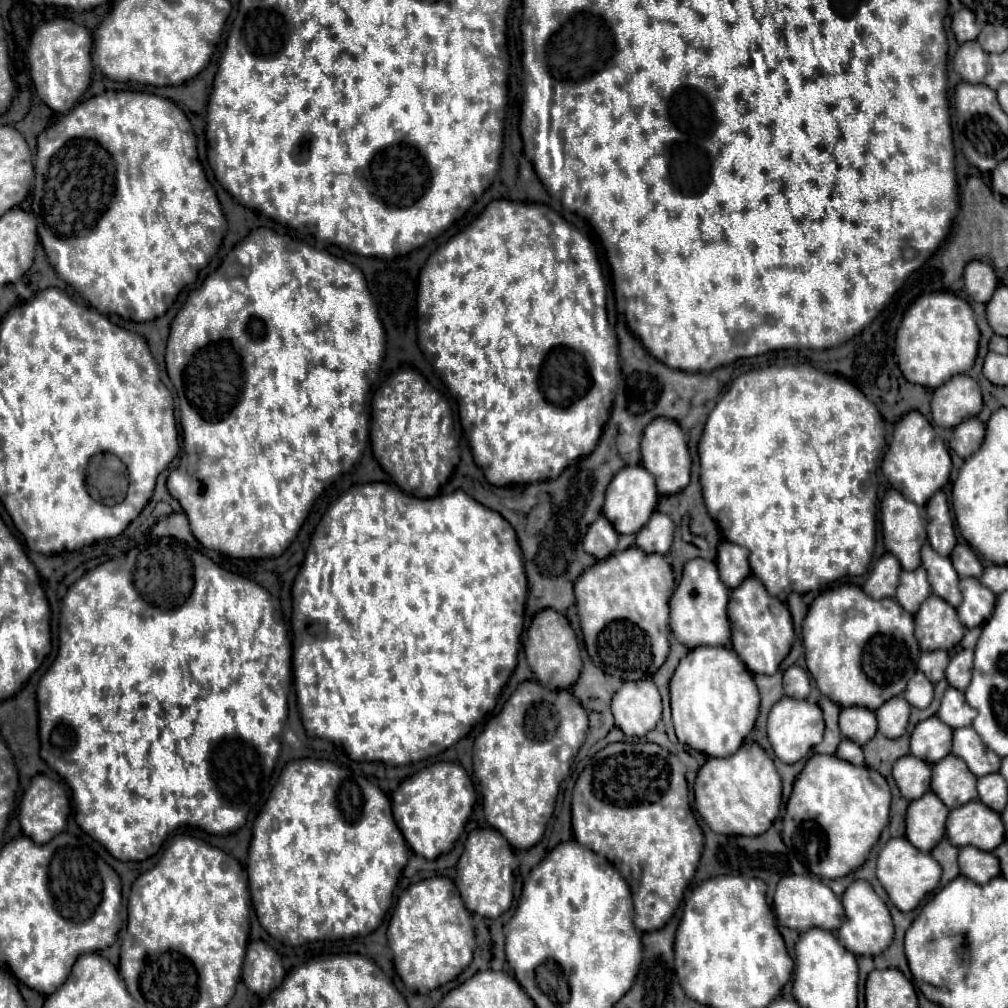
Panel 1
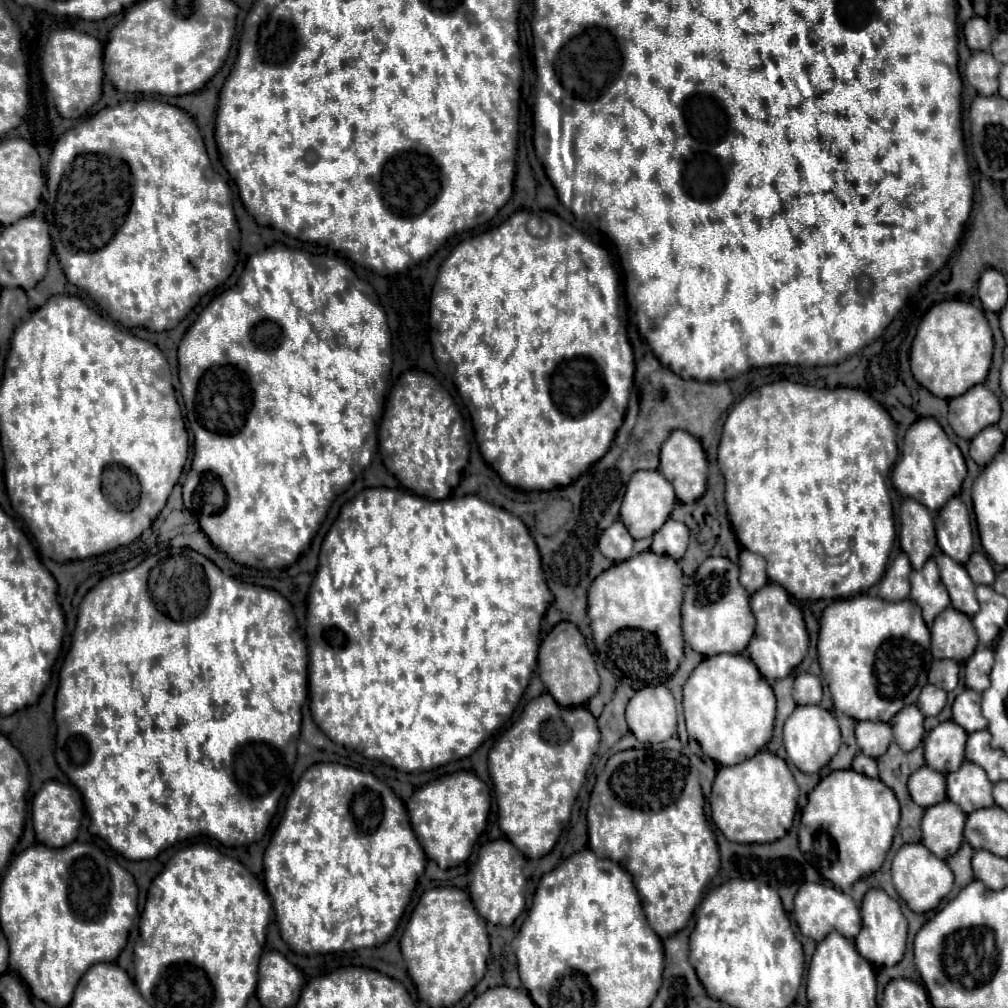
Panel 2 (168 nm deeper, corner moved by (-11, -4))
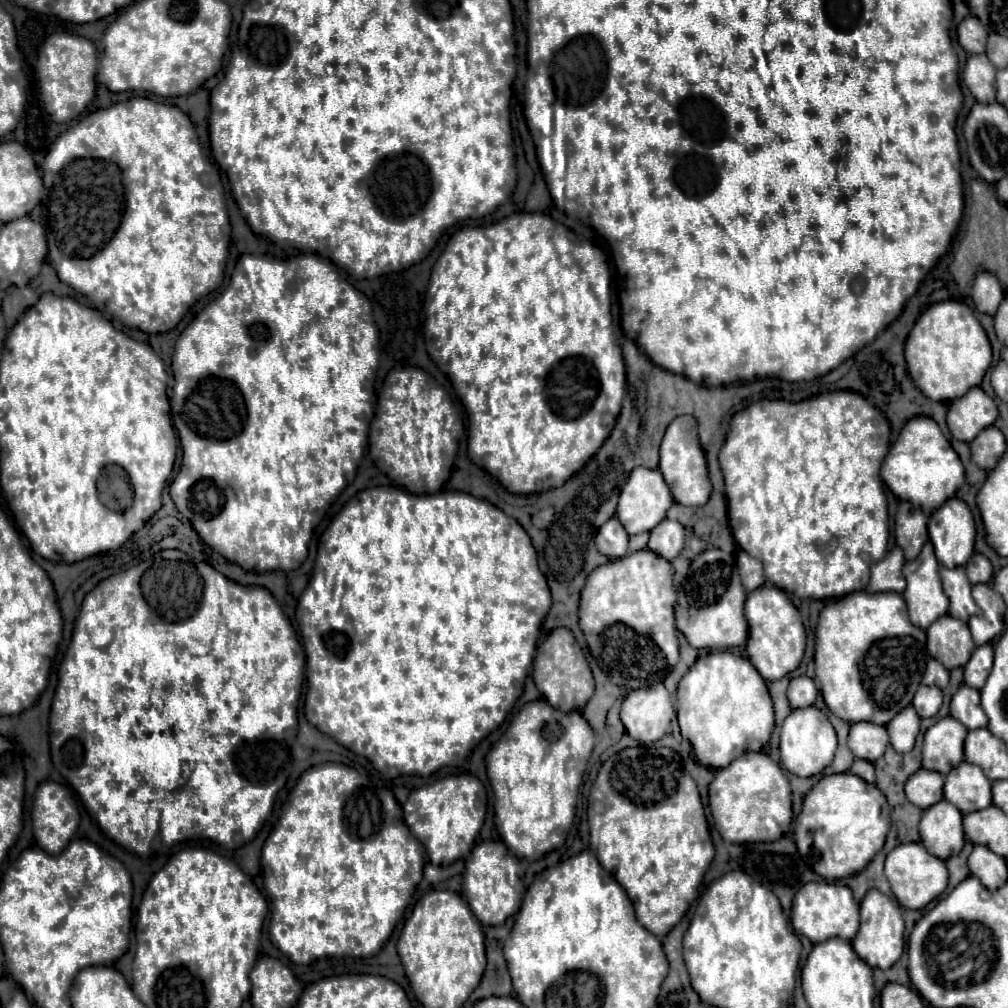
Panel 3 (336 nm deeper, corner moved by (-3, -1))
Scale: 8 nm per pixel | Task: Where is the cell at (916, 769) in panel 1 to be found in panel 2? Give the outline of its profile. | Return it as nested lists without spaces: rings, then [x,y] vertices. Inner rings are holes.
[[[928,765],[920,767],[918,771],[914,771],[908,779],[908,791],[912,795],[912,799],[920,805],[920,807],[930,807],[932,803],[940,803],[946,799],[944,795],[944,779],[946,775],[940,771],[930,769]]]

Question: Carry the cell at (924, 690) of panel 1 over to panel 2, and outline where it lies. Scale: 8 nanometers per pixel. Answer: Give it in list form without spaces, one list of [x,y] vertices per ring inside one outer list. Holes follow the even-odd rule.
[[[928,683],[924,687],[924,691],[920,693],[920,699],[916,701],[916,705],[920,707],[920,711],[930,717],[930,715],[938,715],[942,711],[942,707],[946,705],[946,691]]]

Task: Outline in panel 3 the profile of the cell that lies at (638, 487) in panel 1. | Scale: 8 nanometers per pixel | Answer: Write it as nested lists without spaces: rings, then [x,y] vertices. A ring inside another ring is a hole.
[[[634,468],[632,476],[628,476],[620,492],[616,516],[624,524],[628,534],[642,534],[642,532],[650,532],[656,524],[660,524],[666,518],[666,512],[672,504],[674,504],[674,498],[670,494],[670,488],[658,470]]]

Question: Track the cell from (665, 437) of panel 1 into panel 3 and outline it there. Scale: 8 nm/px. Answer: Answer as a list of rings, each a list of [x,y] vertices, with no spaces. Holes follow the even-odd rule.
[[[678,416],[666,428],[662,446],[660,446],[660,472],[664,474],[666,484],[678,504],[684,506],[704,506],[712,494],[712,484],[708,478],[704,450],[698,442],[698,420],[694,416]]]

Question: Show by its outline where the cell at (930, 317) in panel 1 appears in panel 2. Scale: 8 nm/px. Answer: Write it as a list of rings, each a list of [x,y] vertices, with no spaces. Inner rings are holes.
[[[966,301],[936,303],[922,317],[910,349],[910,363],[914,379],[932,395],[952,399],[968,391],[968,387],[982,383],[992,363],[992,331],[980,309]]]

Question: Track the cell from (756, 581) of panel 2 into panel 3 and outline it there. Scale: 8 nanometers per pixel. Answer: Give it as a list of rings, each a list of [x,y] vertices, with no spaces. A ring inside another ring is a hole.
[[[738,552],[738,568],[740,568],[740,578],[744,580],[746,592],[752,592],[764,584],[764,572],[760,560],[748,556],[746,552]]]

